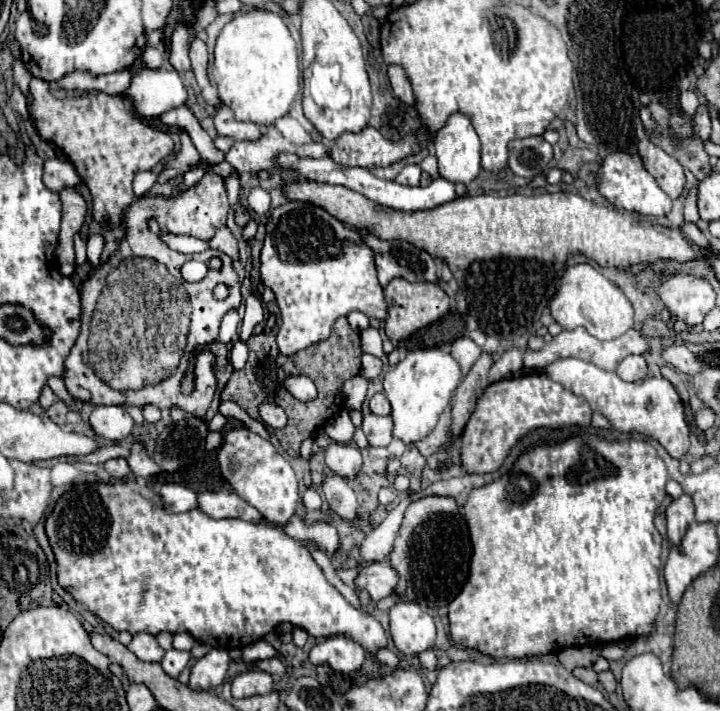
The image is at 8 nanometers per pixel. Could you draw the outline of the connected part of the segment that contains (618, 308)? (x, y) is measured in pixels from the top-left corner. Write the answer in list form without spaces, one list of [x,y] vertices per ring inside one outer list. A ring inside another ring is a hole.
[[[579,263],[573,267],[567,267],[557,293],[549,301],[551,317],[567,331],[575,327],[585,327],[591,335],[599,339],[611,339],[619,337],[619,333],[625,333],[633,327],[633,305],[609,279],[601,275],[593,265]]]

